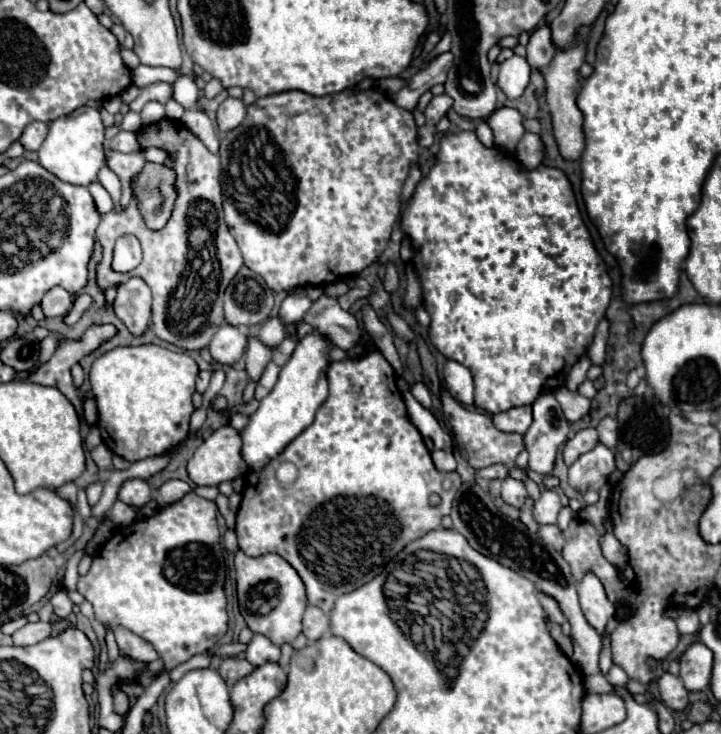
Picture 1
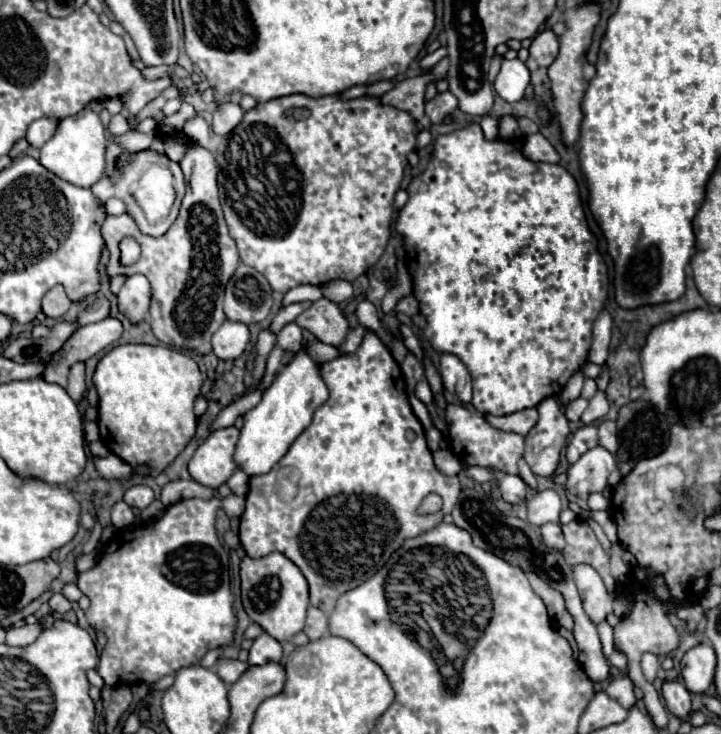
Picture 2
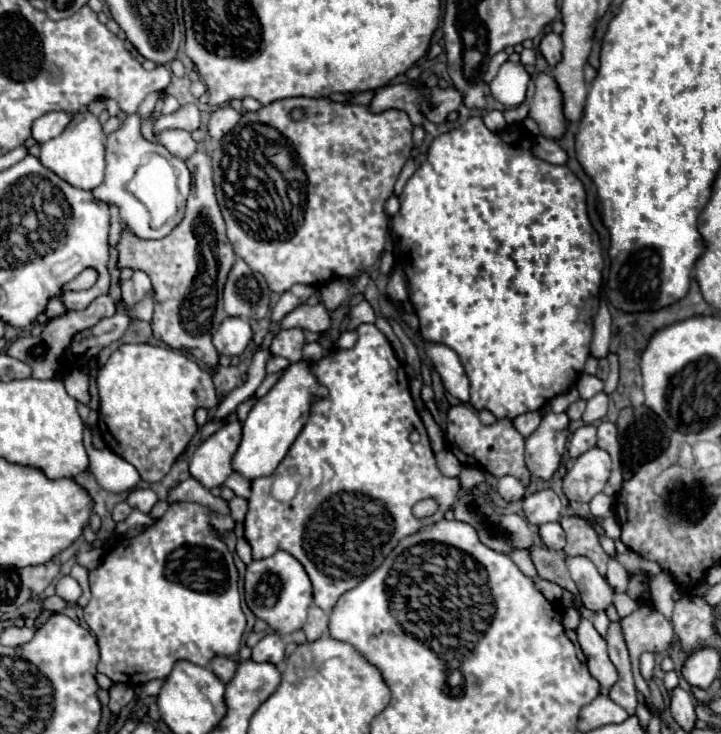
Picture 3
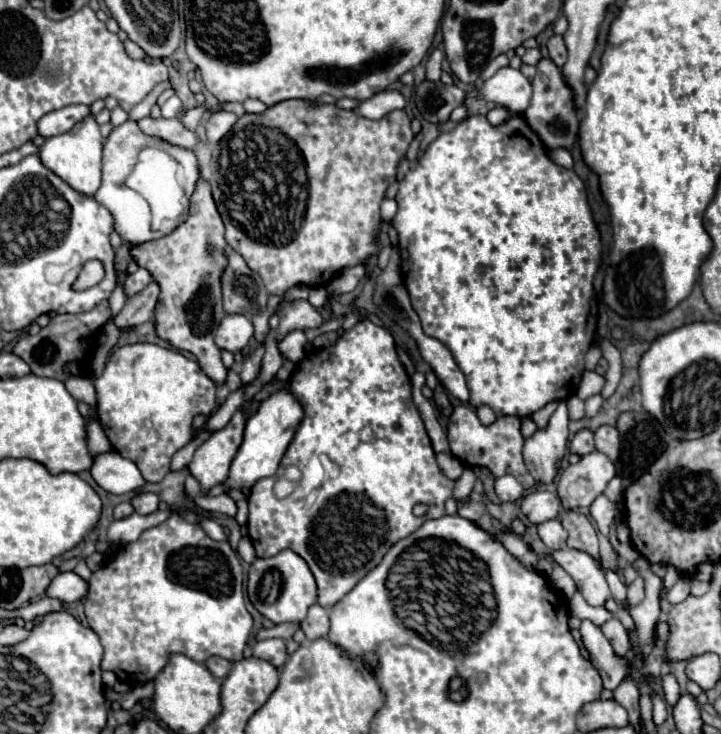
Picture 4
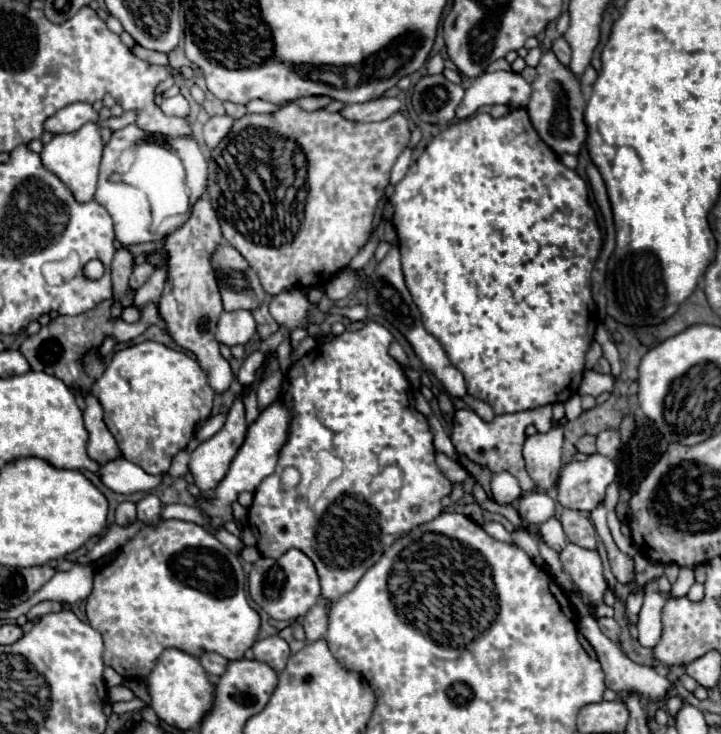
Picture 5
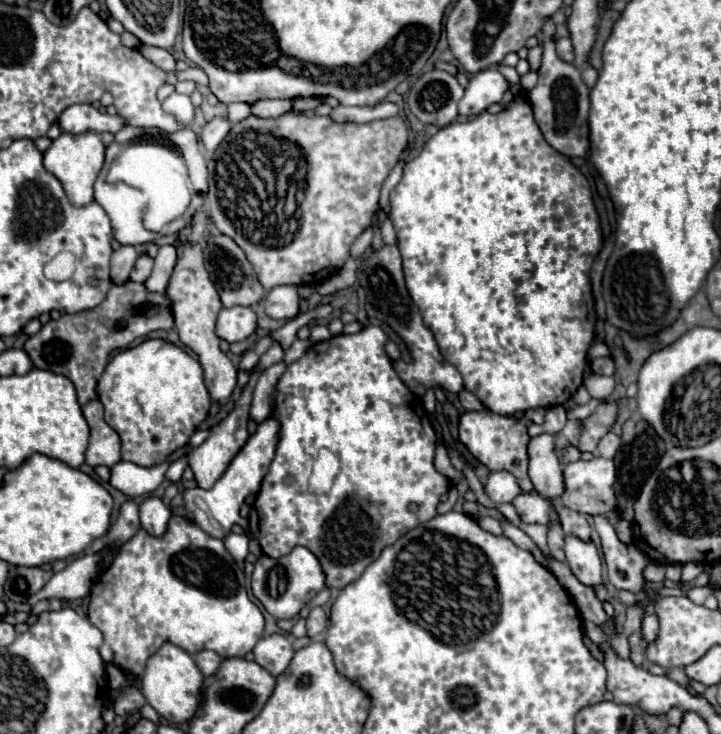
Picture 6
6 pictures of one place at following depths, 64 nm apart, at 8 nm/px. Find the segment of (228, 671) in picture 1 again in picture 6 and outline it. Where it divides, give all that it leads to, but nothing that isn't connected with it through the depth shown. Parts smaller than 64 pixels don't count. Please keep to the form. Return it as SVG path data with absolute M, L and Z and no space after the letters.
M200 650L200 652L194 654L194 662L196 662L196 666L200 668L200 672L204 676L212 676L218 670L222 658L212 650Z

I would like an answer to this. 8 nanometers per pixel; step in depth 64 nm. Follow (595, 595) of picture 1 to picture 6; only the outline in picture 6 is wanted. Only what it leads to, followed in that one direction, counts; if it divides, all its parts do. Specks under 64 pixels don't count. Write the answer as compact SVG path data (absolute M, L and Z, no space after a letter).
M566 536L564 542L566 562L570 570L576 574L576 578L588 586L602 584L602 562L596 546L576 536Z

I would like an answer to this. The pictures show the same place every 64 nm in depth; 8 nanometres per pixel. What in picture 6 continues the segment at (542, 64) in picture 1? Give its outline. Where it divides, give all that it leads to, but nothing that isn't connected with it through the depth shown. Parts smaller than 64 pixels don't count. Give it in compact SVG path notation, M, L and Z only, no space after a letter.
M558 38L556 40L556 54L564 60L564 62L574 62L574 46L570 38Z

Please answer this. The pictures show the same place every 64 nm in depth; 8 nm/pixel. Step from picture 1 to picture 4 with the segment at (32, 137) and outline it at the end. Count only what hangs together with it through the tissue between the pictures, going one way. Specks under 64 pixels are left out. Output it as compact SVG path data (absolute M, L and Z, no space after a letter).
M72 104L72 106L64 106L60 110L54 110L50 114L46 114L40 122L38 122L38 132L44 138L50 136L58 136L68 132L70 128L74 128L74 124L78 124L80 120L84 120L86 116L90 116L90 106L86 104Z

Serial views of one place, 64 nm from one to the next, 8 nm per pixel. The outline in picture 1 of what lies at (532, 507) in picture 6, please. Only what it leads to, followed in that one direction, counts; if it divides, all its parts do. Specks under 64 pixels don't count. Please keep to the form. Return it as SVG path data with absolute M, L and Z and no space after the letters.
M544 490L540 494L540 498L534 502L532 518L538 524L556 524L556 518L558 518L560 510L562 510L560 496L554 490Z

